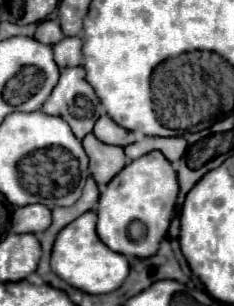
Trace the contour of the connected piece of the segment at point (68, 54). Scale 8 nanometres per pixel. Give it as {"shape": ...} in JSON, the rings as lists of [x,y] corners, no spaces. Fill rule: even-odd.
{"shape":[[[78,36],[64,38],[54,46],[54,60],[60,68],[80,66],[82,60],[82,40]]]}

